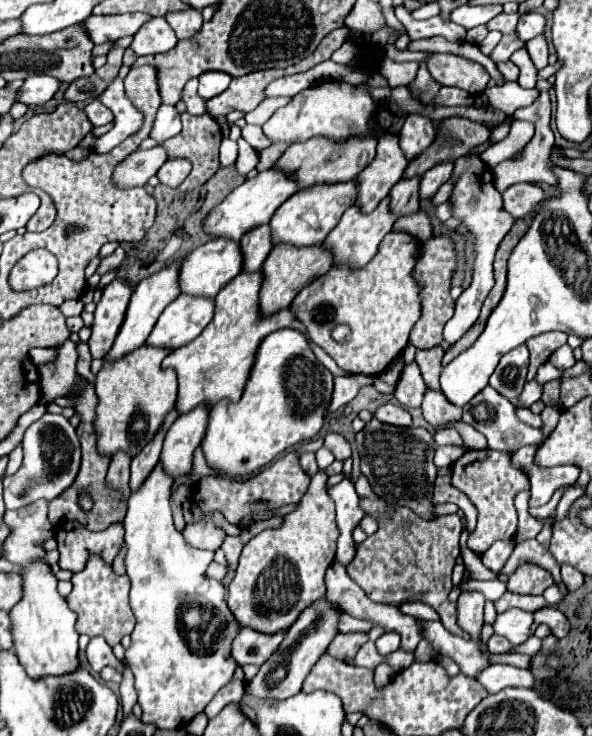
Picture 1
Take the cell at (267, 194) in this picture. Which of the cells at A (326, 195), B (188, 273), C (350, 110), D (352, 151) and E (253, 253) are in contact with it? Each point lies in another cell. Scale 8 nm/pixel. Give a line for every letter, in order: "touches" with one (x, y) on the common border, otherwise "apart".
A: touches (281, 204)
B: touches (226, 238)
C: apart
D: touches (288, 175)
E: touches (252, 228)

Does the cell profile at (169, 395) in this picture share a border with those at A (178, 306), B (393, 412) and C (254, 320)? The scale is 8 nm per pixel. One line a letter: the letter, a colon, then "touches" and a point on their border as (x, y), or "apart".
A: touches (158, 346)
B: apart
C: touches (176, 375)

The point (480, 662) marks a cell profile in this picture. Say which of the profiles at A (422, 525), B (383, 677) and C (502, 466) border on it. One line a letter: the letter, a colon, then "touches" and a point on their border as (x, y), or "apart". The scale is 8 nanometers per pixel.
A: touches (452, 632)
B: apart
C: apart

